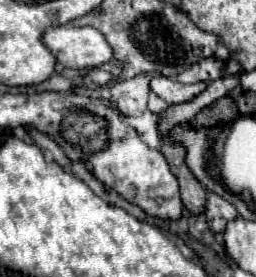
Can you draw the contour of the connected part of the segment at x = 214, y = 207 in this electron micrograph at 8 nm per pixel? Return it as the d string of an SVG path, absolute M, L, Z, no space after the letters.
M209 194L207 204L205 204L205 216L207 216L207 224L213 232L223 232L229 220L237 218L237 210L231 202L223 200L217 194Z

